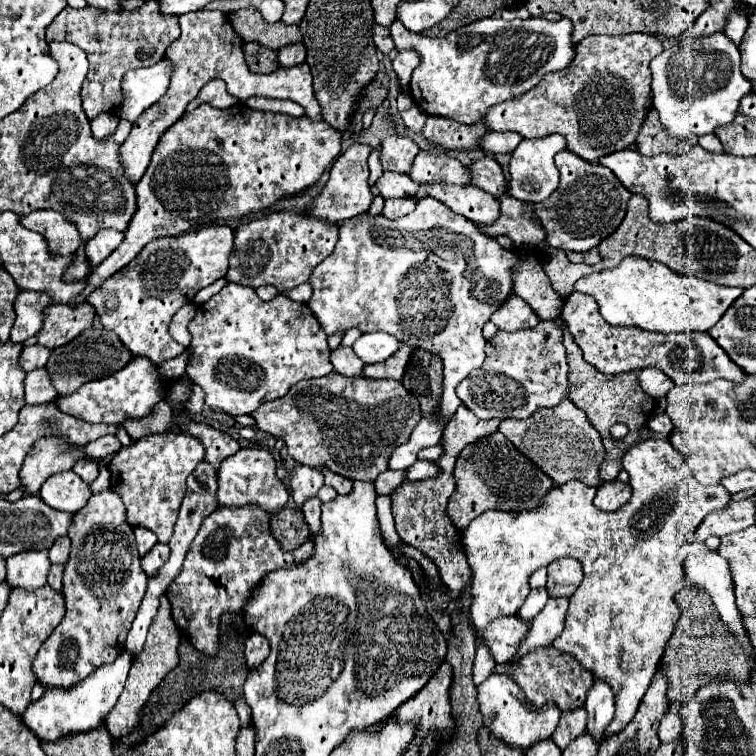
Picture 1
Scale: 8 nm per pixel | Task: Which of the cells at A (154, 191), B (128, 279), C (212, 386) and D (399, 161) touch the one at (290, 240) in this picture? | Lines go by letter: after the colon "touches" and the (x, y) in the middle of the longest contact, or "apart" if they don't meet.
A: touches (258, 215)
B: touches (230, 253)
C: touches (242, 284)
D: apart

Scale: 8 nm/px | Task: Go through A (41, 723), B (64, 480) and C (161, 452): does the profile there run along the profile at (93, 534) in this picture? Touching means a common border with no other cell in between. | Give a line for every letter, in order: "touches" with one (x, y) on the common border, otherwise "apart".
A: touches (86, 676)
B: touches (84, 505)
C: touches (123, 505)

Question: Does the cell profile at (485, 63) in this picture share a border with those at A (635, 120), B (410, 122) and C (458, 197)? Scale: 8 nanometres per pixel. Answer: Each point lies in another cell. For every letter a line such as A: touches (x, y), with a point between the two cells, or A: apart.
A: touches (531, 88)
B: touches (420, 109)
C: apart

